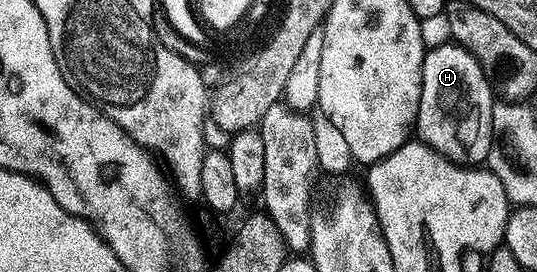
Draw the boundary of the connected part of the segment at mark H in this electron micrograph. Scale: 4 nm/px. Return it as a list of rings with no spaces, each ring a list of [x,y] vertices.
[[[446,44],[424,53],[421,96],[414,124],[421,141],[460,166],[475,168],[486,163],[493,140],[493,108],[497,98],[481,64],[464,46]]]

